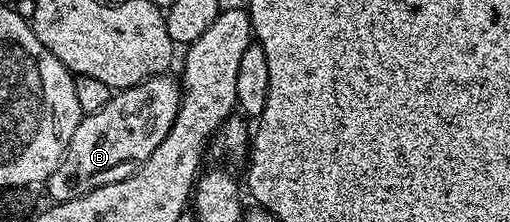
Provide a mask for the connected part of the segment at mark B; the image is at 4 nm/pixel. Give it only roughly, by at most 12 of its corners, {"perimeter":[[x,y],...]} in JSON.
{"perimeter":[[168,72],[81,117],[46,183],[53,203],[130,176],[166,140]]}

